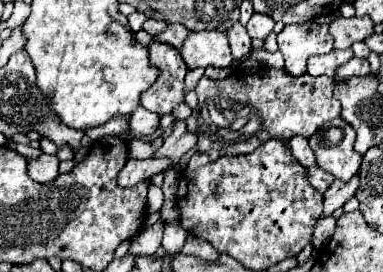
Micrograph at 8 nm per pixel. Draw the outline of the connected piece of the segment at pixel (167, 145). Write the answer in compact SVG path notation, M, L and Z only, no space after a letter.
M176 121L172 133L164 139L164 145L156 151L154 157L170 157L174 159L174 163L178 163L178 159L196 145L196 141L196 135L186 129L184 121Z

